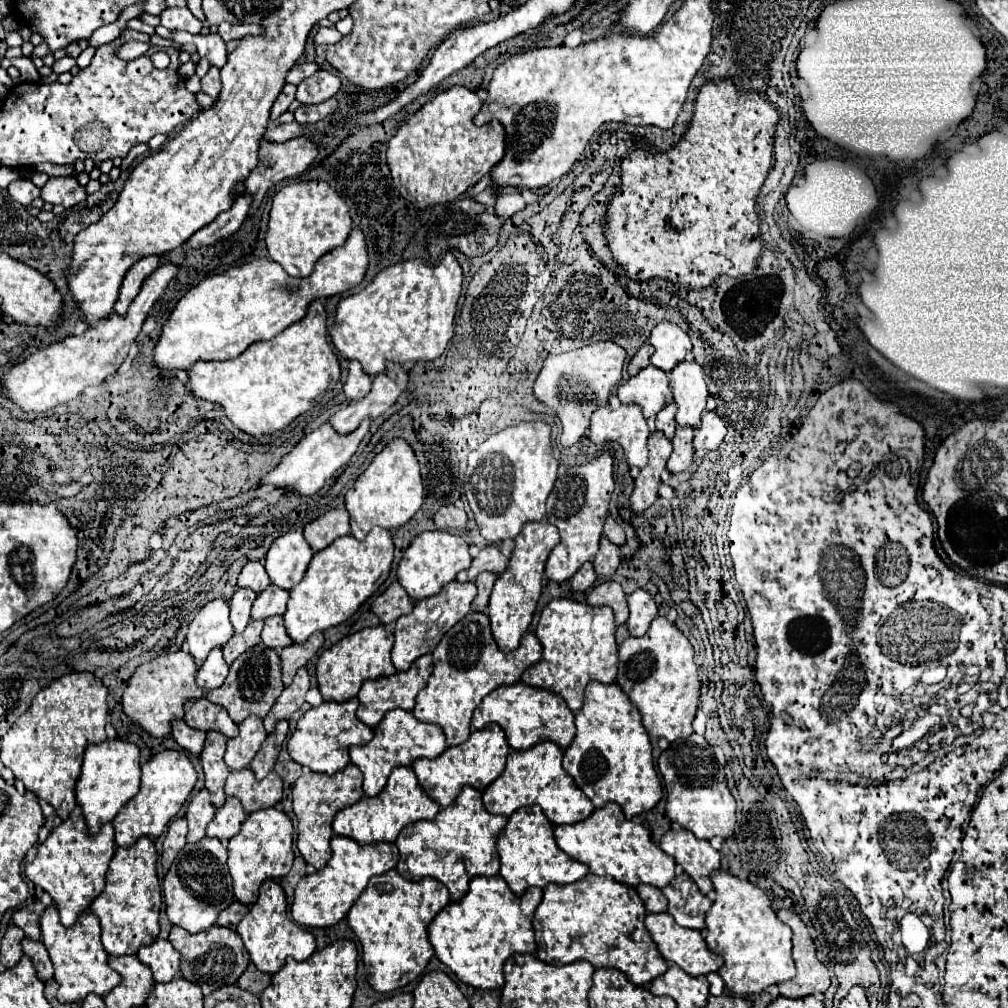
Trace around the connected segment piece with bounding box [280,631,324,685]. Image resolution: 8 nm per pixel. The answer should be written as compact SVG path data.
M318 631L314 635L310 635L310 639L306 643L292 643L290 647L282 649L280 651L280 659L282 659L282 681L284 685L290 685L296 671L300 667L304 667L316 653L318 649L322 647L324 643L324 635Z

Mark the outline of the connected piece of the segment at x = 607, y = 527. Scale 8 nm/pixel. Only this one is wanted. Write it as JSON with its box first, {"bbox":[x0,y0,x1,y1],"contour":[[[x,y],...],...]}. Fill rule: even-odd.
{"bbox":[604,517,626,545],"contour":[[[608,517],[606,523],[604,523],[604,535],[606,535],[612,543],[616,543],[616,545],[624,545],[624,541],[626,541],[624,529],[622,529],[612,517]]]}

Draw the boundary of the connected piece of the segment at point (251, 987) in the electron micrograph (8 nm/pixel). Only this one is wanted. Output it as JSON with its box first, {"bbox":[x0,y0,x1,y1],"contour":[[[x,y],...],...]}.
{"bbox":[238,963,270,995],"contour":[[[252,963],[248,965],[248,969],[240,975],[240,979],[238,979],[238,987],[242,987],[242,989],[246,989],[246,991],[250,991],[250,993],[254,993],[254,995],[260,995],[262,993],[262,989],[266,989],[268,985],[270,985],[270,975],[266,975],[266,973],[262,973],[262,971],[258,971]]]}

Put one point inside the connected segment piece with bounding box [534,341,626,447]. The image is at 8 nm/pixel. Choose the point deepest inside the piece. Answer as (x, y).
(573, 383)

